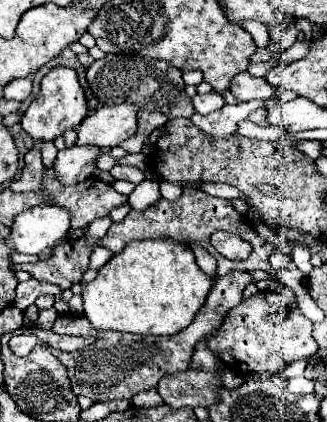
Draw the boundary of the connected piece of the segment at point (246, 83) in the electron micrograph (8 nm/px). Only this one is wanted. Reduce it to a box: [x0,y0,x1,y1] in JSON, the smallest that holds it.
[231,73,277,101]

